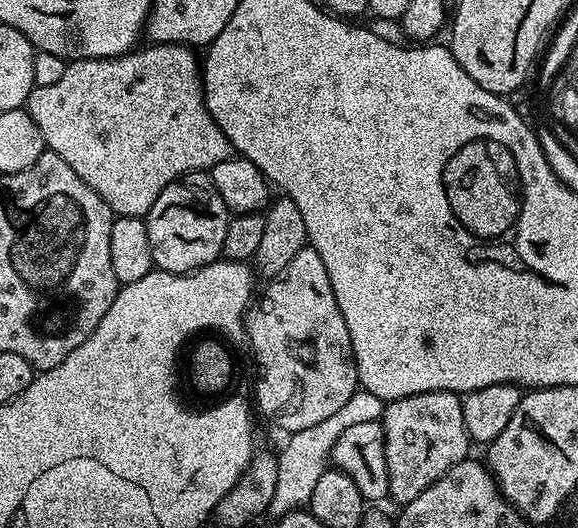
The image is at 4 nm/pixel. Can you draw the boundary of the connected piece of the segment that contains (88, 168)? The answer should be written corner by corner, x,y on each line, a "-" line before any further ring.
152,43
150,47
107,60
70,61
54,86
32,88
25,105
33,122
37,122
37,130
41,130
44,145
65,158
73,166
73,174
93,189
115,216
146,217
165,186
181,176
206,173
217,162
233,156
229,138
205,106
201,64
191,53
194,51
185,44

